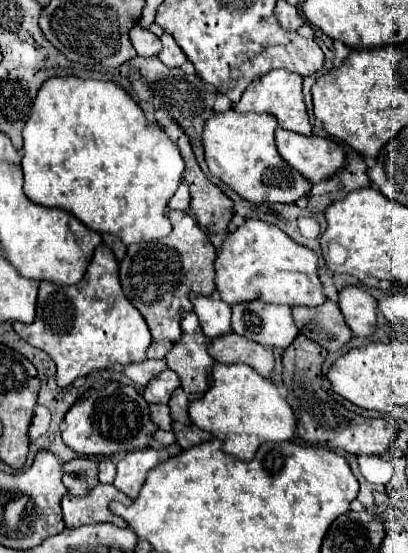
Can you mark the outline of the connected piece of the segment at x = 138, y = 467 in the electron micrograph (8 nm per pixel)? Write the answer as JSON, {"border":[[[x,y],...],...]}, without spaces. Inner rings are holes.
{"border":[[[141,449],[141,451],[127,453],[117,461],[117,477],[113,485],[119,491],[123,491],[127,497],[137,499],[147,479],[147,473],[167,459],[169,459],[169,453],[165,449],[163,451]]]}

